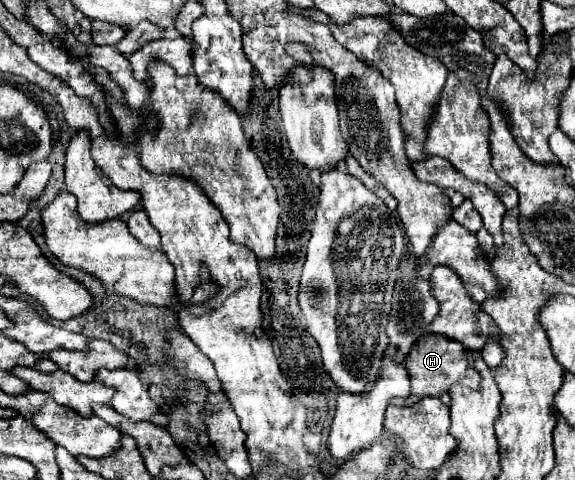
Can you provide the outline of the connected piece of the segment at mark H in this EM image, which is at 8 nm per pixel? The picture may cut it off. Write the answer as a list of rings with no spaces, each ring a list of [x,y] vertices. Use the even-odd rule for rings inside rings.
[[[428,332],[428,336],[422,336],[418,340],[418,344],[412,348],[412,352],[408,354],[408,358],[404,360],[410,378],[412,378],[412,394],[410,394],[410,404],[426,398],[426,396],[436,396],[440,398],[444,404],[450,404],[450,396],[448,396],[448,386],[454,384],[456,380],[474,380],[474,384],[480,382],[480,374],[472,368],[472,364],[468,364],[468,352],[460,342],[452,342],[446,336],[436,336],[432,332]]]

